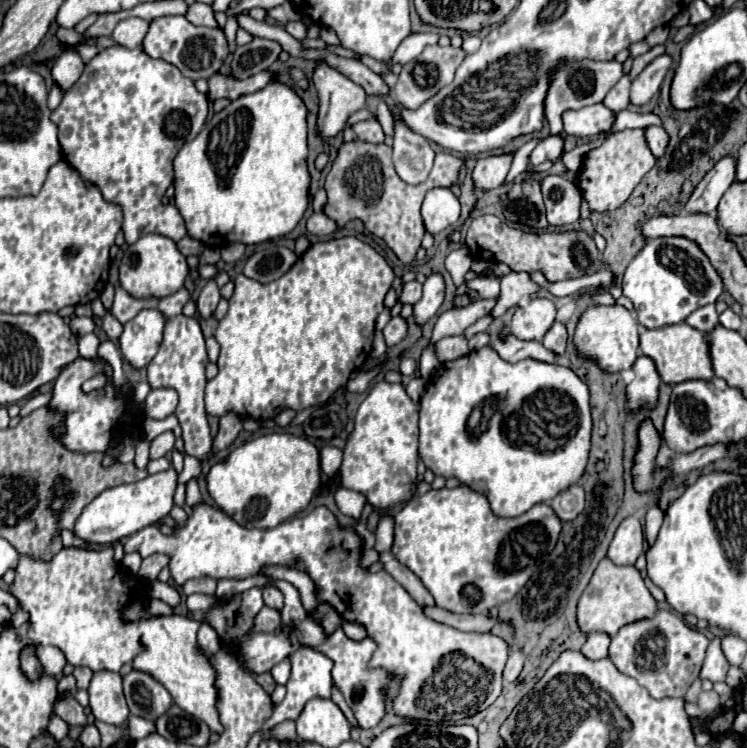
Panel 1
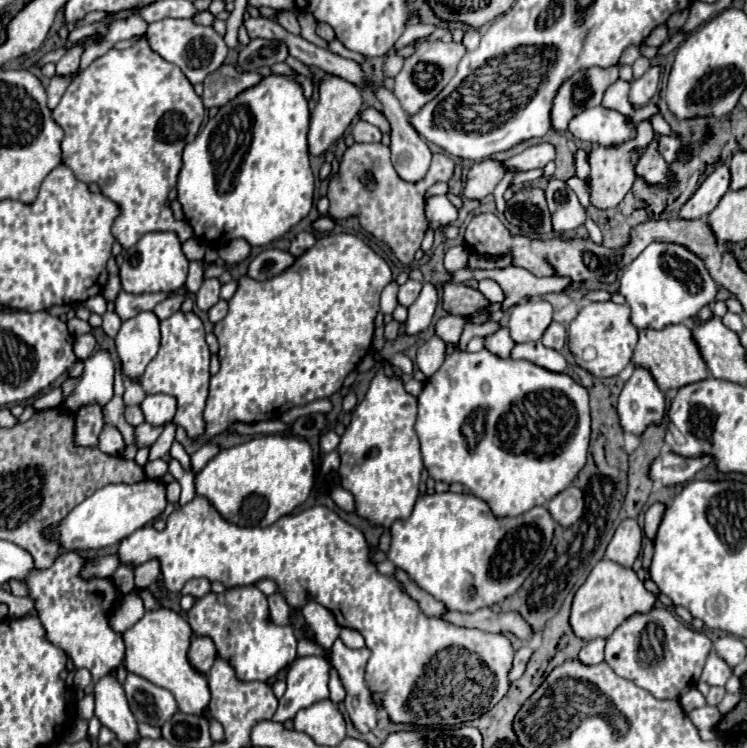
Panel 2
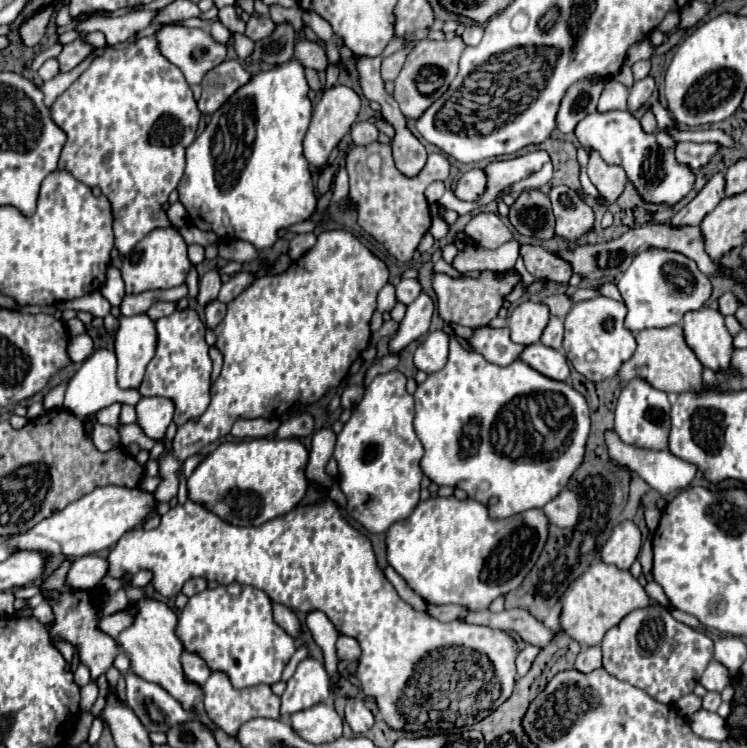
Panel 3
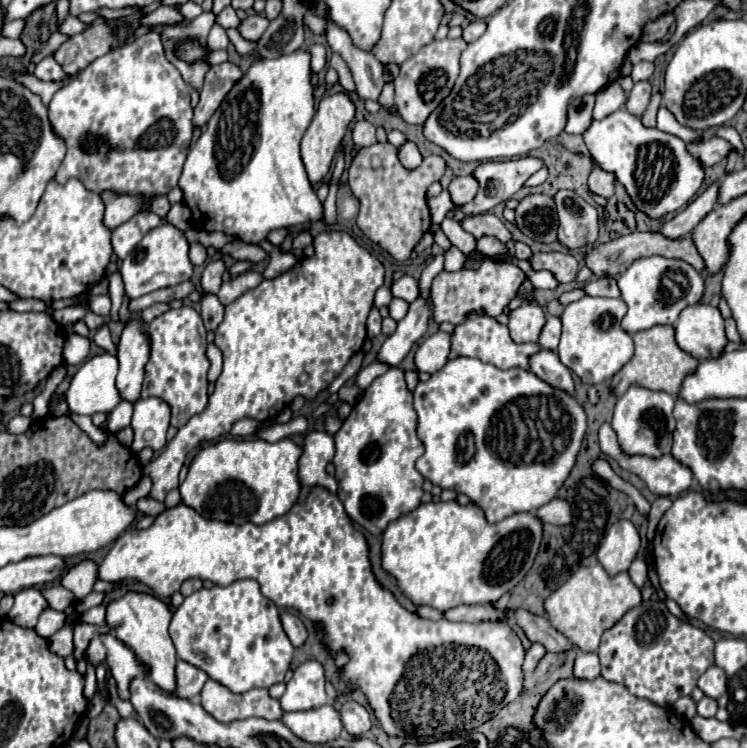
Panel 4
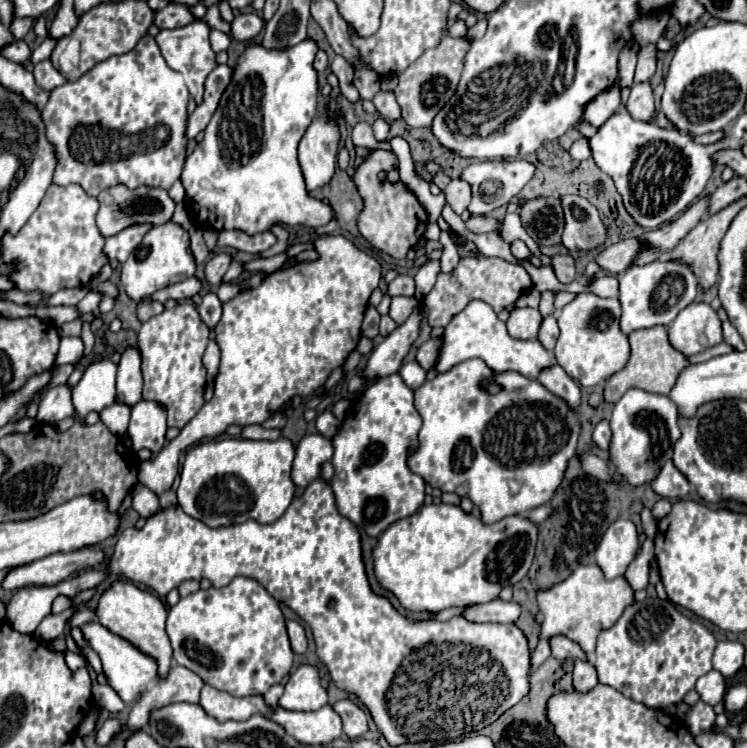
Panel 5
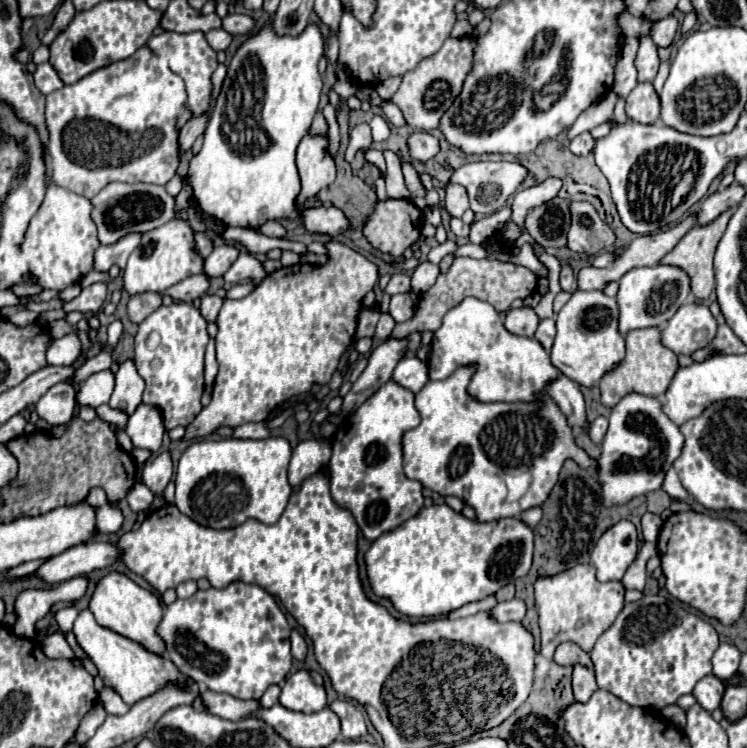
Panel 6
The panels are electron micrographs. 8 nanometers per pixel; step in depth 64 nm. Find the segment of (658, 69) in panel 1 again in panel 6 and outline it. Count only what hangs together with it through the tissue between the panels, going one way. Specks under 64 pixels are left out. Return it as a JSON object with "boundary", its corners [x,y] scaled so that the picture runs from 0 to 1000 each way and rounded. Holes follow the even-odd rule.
{"boundary":[[[870,110],[854,112],[838,131],[841,158],[857,166],[876,166],[884,155],[884,134]]]}

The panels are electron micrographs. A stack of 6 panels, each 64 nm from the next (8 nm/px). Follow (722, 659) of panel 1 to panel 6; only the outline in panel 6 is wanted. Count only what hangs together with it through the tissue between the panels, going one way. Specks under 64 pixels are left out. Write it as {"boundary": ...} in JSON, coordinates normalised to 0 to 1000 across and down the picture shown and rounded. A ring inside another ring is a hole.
{"boundary":[[[948,901],[948,904],[942,904],[942,906],[932,914],[932,920],[929,920],[926,928],[932,930],[932,936],[934,936],[934,941],[937,941],[940,947],[956,952],[956,949],[964,944],[969,920],[972,920],[972,917],[969,917],[969,912],[967,912],[961,904]]]}

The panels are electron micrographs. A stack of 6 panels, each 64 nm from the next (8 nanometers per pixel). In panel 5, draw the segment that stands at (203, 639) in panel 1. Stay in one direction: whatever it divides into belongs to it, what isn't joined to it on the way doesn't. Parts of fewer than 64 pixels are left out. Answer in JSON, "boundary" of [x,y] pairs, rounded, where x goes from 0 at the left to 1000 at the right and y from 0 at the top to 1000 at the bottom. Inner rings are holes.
{"boundary":[[[236,888],[220,909],[203,912],[193,930],[177,941],[171,949],[171,976],[193,973],[198,965],[198,952],[203,952],[203,947],[214,947],[214,941],[265,939],[270,917],[273,909],[262,898]]]}

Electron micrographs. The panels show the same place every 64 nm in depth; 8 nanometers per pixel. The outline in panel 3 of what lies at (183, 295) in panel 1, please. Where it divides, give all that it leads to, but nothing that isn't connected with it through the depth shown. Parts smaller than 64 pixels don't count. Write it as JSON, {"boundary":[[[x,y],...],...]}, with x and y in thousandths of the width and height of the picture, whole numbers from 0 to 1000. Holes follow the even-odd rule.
{"boundary":[[[214,404],[214,406],[206,406],[195,420],[198,420],[203,428],[212,428],[212,425],[228,422],[233,414],[236,414],[236,404]]]}

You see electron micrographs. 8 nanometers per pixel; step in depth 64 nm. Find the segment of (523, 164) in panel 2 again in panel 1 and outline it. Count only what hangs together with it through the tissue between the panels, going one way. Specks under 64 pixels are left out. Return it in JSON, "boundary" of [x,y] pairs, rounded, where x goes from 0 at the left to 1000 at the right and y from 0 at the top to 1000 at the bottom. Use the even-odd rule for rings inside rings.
{"boundary":[[[734,182],[731,187],[726,187],[715,203],[712,203],[712,211],[710,211],[710,219],[712,222],[720,222],[731,214],[747,214],[750,206],[755,201],[755,182]]]}

